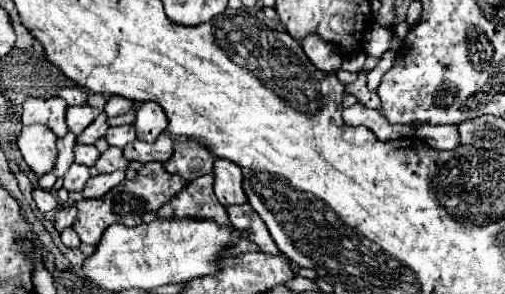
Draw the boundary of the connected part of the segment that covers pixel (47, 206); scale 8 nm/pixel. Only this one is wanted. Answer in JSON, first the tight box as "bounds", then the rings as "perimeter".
{"bounds":[33,188,59,214],"perimeter":[[[35,188],[35,192],[33,192],[33,200],[35,200],[37,208],[39,208],[43,214],[55,210],[57,204],[59,204],[57,198],[55,198],[55,194],[51,194],[51,192],[43,190],[43,188]]]}

